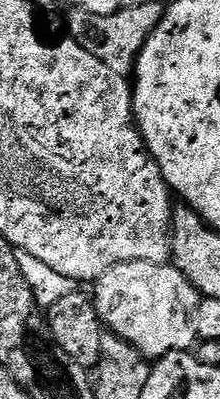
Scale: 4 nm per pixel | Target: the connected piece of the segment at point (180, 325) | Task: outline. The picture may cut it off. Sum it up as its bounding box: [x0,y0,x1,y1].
[92,264,203,360]

